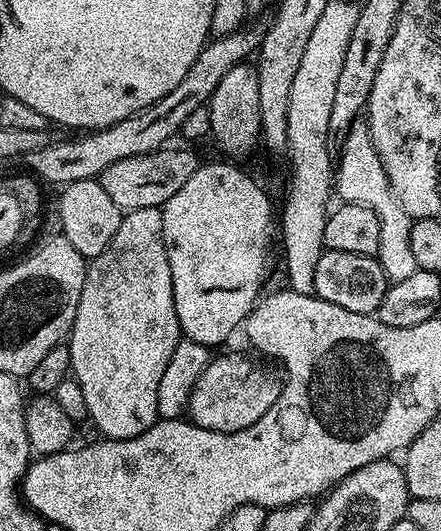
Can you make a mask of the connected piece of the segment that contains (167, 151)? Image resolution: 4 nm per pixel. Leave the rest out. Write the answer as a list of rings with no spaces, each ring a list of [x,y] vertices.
[[[165,147],[155,149],[153,153],[146,155],[130,155],[130,159],[118,159],[118,163],[110,163],[106,171],[99,175],[99,183],[106,187],[106,195],[118,203],[122,211],[130,209],[141,209],[142,207],[154,207],[160,209],[168,202],[170,195],[178,191],[186,184],[186,179],[194,175],[194,171],[199,169],[202,161],[196,158],[195,148],[172,149]]]

